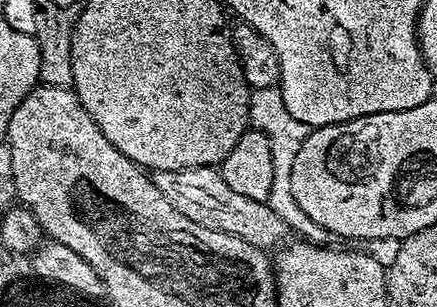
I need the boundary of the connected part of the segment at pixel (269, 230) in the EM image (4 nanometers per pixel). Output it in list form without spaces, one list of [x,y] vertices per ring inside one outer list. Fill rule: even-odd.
[[[197,166],[191,170],[155,170],[152,177],[156,188],[168,196],[168,204],[172,204],[176,212],[184,212],[188,220],[204,228],[228,232],[228,236],[240,236],[240,240],[248,240],[248,244],[267,252],[281,247],[287,241],[288,231],[284,220],[272,212],[269,204],[248,200],[248,196],[240,196],[240,192],[228,188],[228,180],[224,180],[221,169]]]

